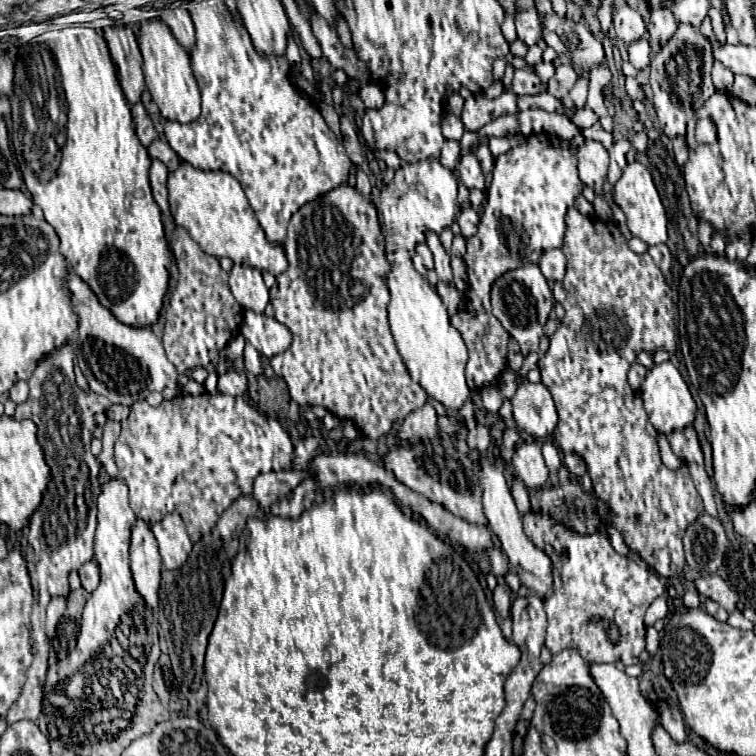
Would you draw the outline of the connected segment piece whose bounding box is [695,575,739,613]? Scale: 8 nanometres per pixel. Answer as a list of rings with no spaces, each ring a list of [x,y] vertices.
[[[713,575],[713,577],[701,577],[699,581],[695,581],[697,585],[697,591],[701,597],[707,597],[707,599],[713,599],[717,601],[723,609],[727,609],[729,613],[737,609],[737,603],[739,603],[739,597],[737,593],[733,593],[729,589],[729,585],[719,577],[719,575]]]

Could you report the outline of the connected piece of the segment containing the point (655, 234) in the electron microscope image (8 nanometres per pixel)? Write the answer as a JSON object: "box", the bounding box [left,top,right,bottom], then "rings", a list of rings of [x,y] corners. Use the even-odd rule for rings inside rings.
{"box":[615,161,669,245],"rings":[[[633,161],[623,169],[623,175],[615,185],[615,201],[619,203],[621,211],[625,213],[627,223],[629,223],[629,231],[635,237],[645,241],[647,245],[659,245],[659,243],[667,241],[667,237],[669,237],[667,235],[669,219],[667,219],[665,207],[661,203],[661,197],[657,193],[657,187],[651,179],[651,173],[647,171],[645,165],[641,165],[639,161]]]}

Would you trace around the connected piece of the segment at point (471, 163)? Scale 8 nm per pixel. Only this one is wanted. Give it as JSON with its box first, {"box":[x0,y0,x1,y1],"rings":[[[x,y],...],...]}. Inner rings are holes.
{"box":[457,153,485,191],"rings":[[[473,153],[469,155],[463,155],[459,165],[457,165],[457,175],[459,175],[459,181],[467,187],[467,189],[479,189],[479,191],[485,191],[485,175],[479,167],[479,161]]]}

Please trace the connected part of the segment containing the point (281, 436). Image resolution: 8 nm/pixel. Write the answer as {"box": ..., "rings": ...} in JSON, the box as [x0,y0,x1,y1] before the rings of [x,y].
{"box":[115,395,293,543],"rings":[[[177,395],[171,401],[163,401],[159,407],[151,407],[147,401],[131,405],[131,413],[121,421],[121,435],[115,441],[115,463],[121,479],[129,487],[129,505],[137,519],[147,523],[161,521],[167,513],[177,511],[187,525],[189,537],[197,543],[207,535],[221,513],[241,495],[251,495],[251,485],[257,475],[269,471],[291,469],[293,443],[289,433],[273,417],[261,415],[241,395]]]}

